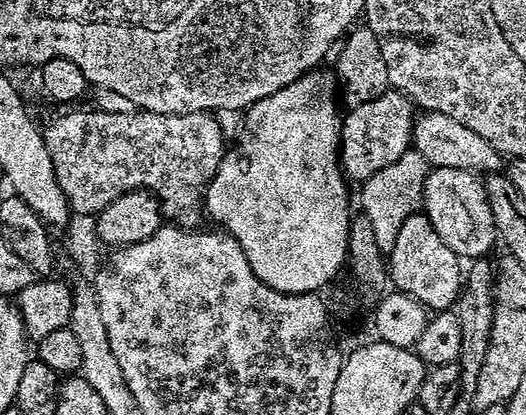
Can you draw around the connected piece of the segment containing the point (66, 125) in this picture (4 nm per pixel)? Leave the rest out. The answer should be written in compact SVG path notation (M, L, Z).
M88 108L89 110L73 110L70 114L61 114L53 123L43 130L45 148L55 168L55 176L57 183L63 193L65 193L66 200L69 201L69 209L74 215L90 214L96 215L98 212L105 210L111 203L119 196L129 194L132 190L140 190L148 192L157 199L160 208L162 219L168 220L172 225L180 227L183 230L190 232L196 231L197 226L203 219L203 195L205 188L208 186L211 179L217 174L217 169L221 163L221 157L227 152L225 146L225 134L221 131L221 126L216 122L212 113L200 110L199 112L191 112L190 114L156 114L150 110L142 110L140 108L132 108L123 112L105 112L96 108Z

